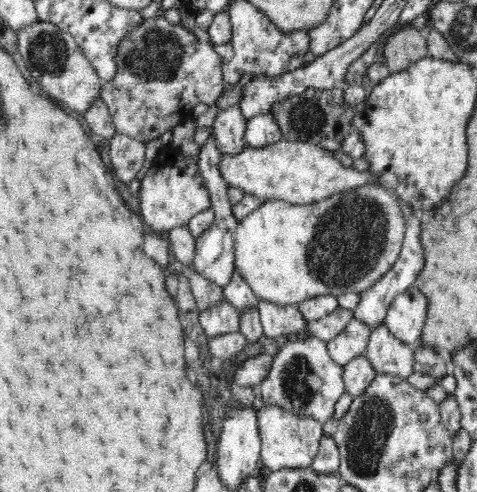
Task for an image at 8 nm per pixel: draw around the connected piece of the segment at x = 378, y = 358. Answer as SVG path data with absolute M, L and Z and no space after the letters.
M384 322L371 330L366 357L374 365L376 374L391 374L407 379L413 373L414 346L398 340Z

